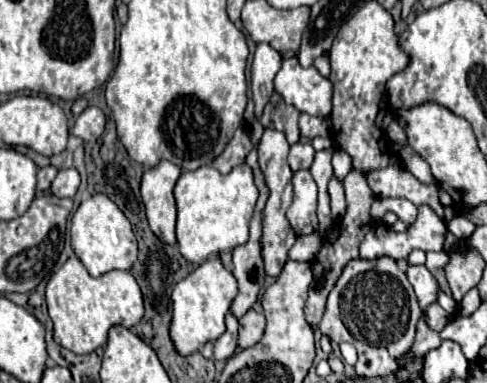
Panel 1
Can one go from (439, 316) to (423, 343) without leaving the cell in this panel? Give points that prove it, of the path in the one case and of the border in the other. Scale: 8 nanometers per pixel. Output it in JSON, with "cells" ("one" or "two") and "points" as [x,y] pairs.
{"cells":"two","points":[[425,315],[426,320],[428,320],[429,327],[432,327],[434,330],[440,332]]}

